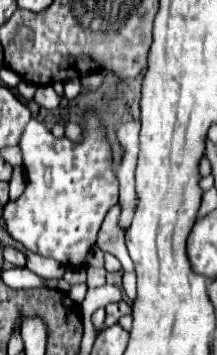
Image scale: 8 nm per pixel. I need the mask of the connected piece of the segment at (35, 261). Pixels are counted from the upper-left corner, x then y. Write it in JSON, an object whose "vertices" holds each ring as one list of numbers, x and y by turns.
{"vertices":[[18,246,18,248,28,256,28,264,26,264,28,270,36,272,36,274,42,276,42,278,56,278,56,280,60,280,60,278,64,276,66,266,62,266,60,262,56,262,56,260,52,260,52,258,38,256,38,254,34,254,34,252,28,252,28,250,24,250,22,246]]}

